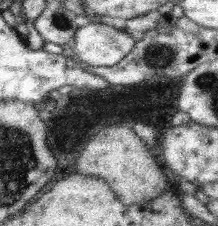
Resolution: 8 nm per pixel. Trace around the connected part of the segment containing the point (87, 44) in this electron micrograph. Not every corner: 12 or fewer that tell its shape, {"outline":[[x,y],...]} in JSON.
{"outline":[[101,21],[74,34],[74,58],[116,66],[138,36]]}

